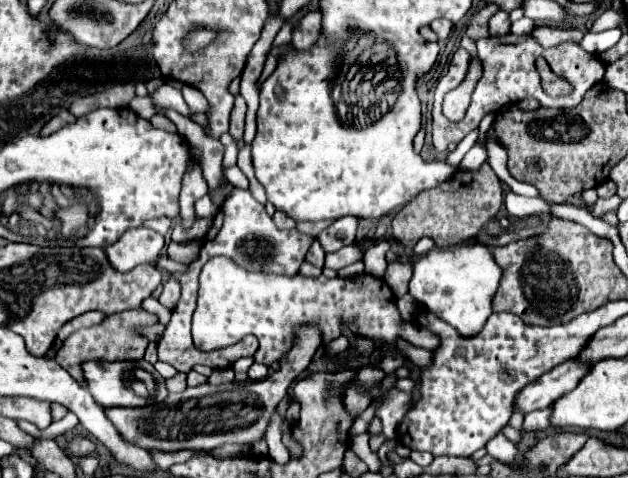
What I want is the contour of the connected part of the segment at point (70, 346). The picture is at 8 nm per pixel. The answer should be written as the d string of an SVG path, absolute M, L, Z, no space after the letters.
M132 308L132 310L124 310L118 314L112 314L108 318L104 318L98 326L92 328L82 328L76 330L74 334L70 334L62 346L56 352L56 362L60 366L64 366L74 378L76 382L80 382L80 386L86 386L84 380L84 372L82 372L82 364L84 362L124 362L124 360L140 360L144 356L144 350L148 346L146 340L140 340L138 336L132 336L132 328L140 328L140 324L154 324L158 322L158 316L152 312L146 312L144 308Z

